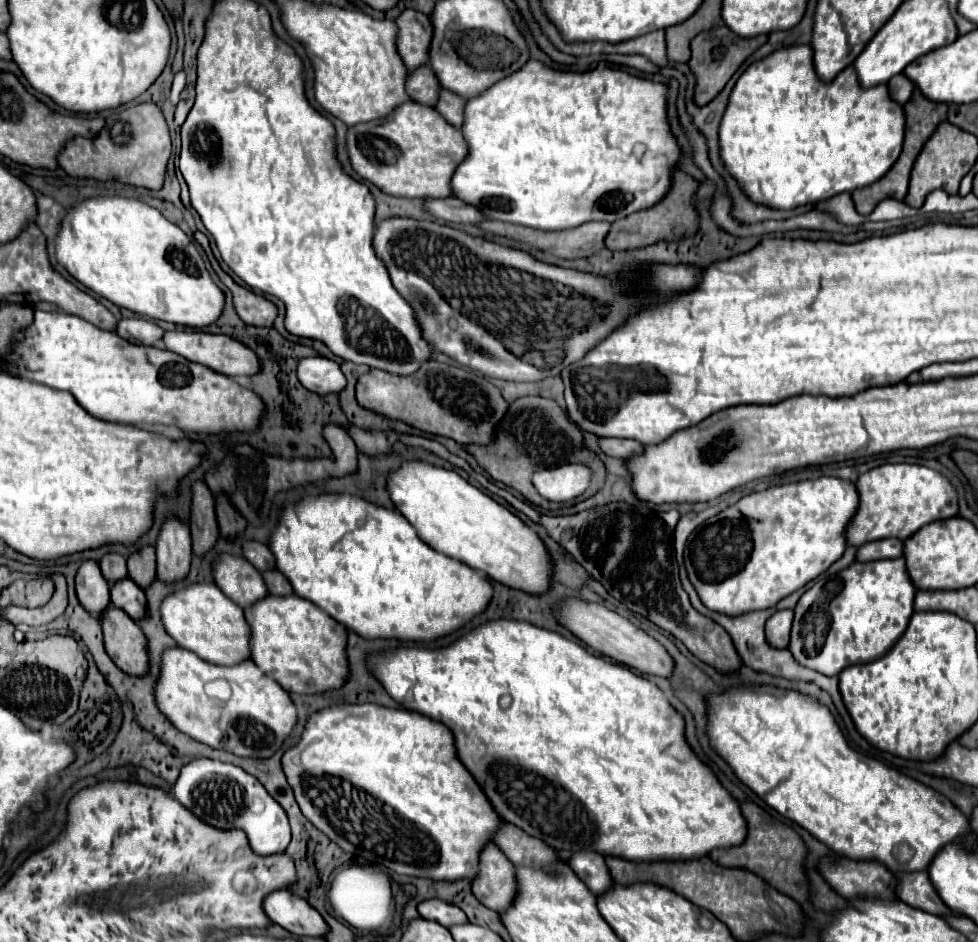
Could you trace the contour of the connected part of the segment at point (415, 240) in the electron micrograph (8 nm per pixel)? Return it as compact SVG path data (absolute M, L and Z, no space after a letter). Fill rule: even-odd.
M409 218L383 220L375 230L373 246L375 246L375 252L379 254L379 258L385 262L391 282L397 288L397 292L405 300L409 300L409 304L413 304L413 310L417 312L417 320L423 322L421 328L423 328L429 344L433 344L433 348L437 352L443 352L443 354L451 356L453 360L457 360L459 364L479 370L491 378L503 378L503 380L515 380L515 382L535 382L535 380L541 380L547 376L559 376L563 368L567 368L569 364L573 364L581 356L585 356L585 352L593 344L601 342L601 336L607 336L609 328L615 328L617 320L621 320L621 316L625 316L625 304L621 304L621 296L617 296L617 292L613 292L613 288L605 288L605 284L601 284L601 276L591 276L591 274L583 274L577 270L569 270L569 268L549 266L549 264L543 264L543 262L531 258L529 254L525 254L521 250L513 250L513 248L499 246L499 244L493 244L493 242L487 242L481 238L473 238L473 236L465 234L463 230L453 230L449 226L441 226L435 222L409 220Z

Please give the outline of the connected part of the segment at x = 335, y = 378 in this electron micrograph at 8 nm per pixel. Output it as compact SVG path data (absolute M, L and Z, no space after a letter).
M323 356L301 358L297 366L297 378L303 386L307 386L315 394L341 392L347 384L339 364Z

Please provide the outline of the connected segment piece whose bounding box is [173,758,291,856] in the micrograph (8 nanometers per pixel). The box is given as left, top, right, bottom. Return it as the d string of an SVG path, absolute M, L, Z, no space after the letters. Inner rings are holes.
M191 760L173 786L173 798L191 810L205 824L219 830L243 830L249 846L257 856L273 856L285 852L291 842L291 830L285 810L269 796L269 792L243 768L211 760Z

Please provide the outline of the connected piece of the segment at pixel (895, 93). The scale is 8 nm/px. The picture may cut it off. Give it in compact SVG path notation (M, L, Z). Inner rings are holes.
M901 74L901 76L893 76L893 80L889 80L887 88L889 88L891 100L895 100L897 104L905 104L911 96L913 84L909 84L909 80L905 80L905 76Z

